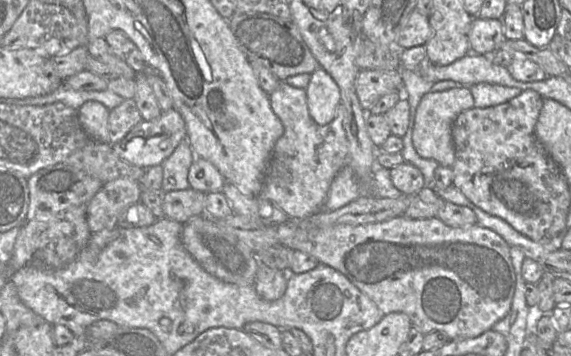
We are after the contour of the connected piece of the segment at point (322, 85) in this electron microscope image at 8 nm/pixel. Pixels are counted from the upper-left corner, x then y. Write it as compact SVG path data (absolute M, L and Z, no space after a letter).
M318 68L310 74L305 91L311 118L320 125L331 122L341 102L340 89L335 80L324 69Z

